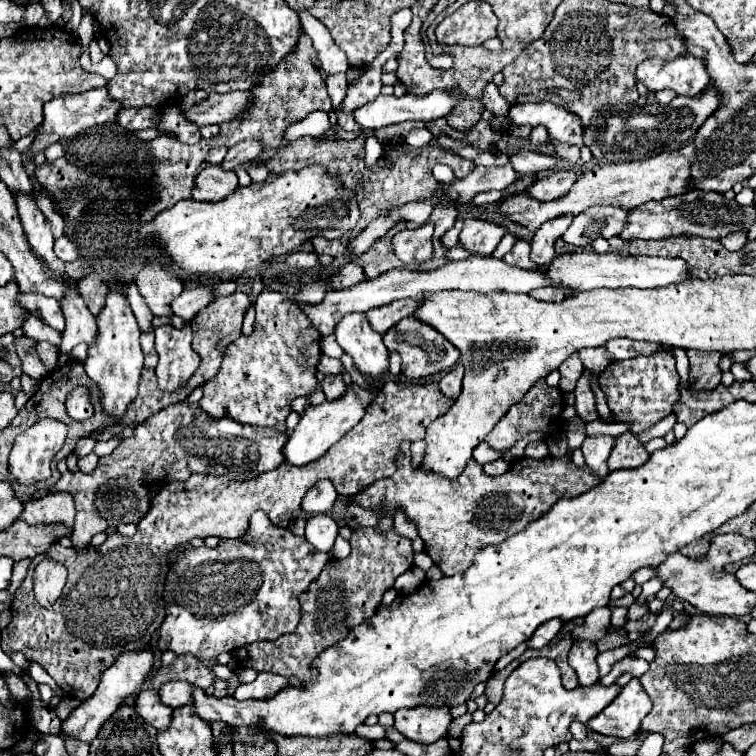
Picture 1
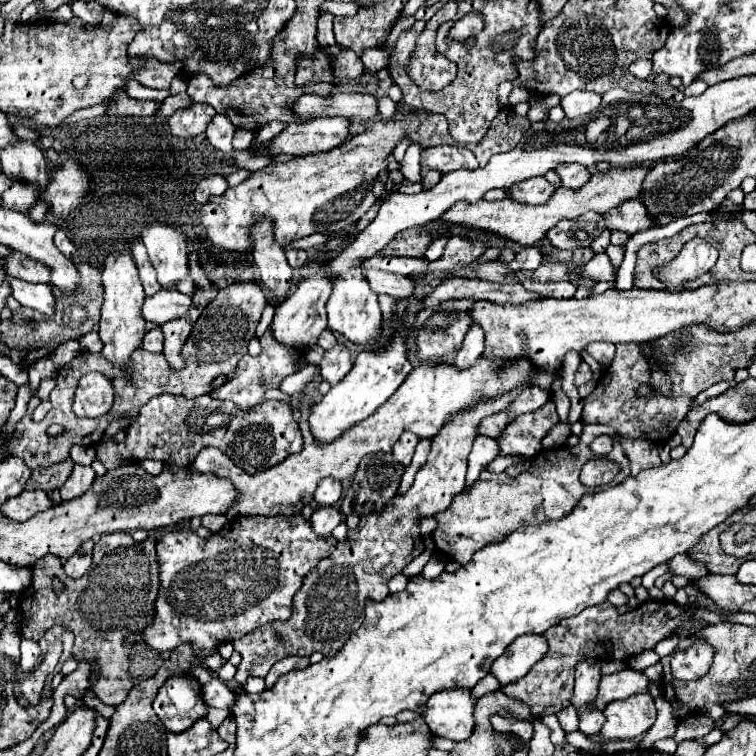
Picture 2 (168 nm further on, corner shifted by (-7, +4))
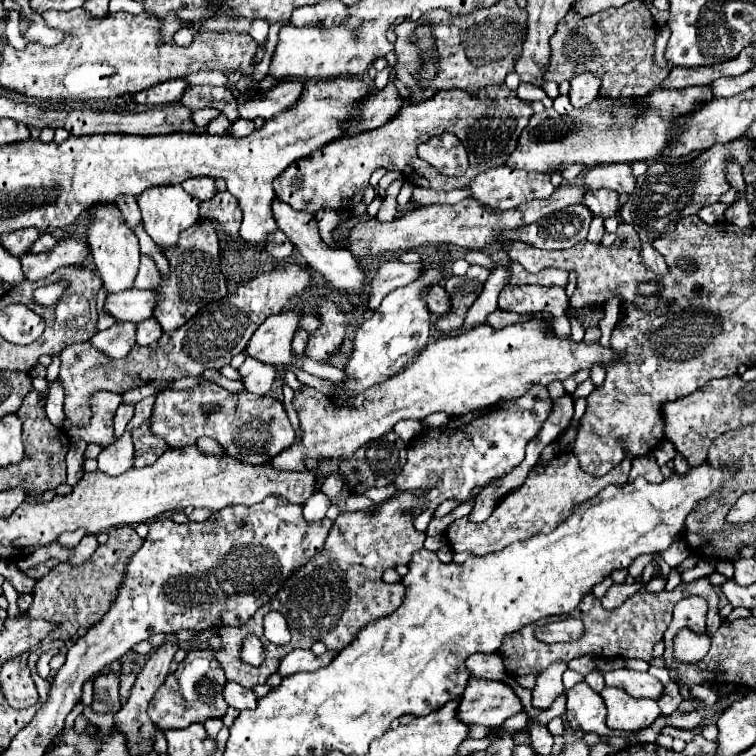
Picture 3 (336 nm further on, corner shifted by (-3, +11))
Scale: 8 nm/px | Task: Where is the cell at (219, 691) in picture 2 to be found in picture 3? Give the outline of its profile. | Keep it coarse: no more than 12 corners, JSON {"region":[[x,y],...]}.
{"region":[[226,681],[230,707],[254,709],[258,697],[238,683]]}

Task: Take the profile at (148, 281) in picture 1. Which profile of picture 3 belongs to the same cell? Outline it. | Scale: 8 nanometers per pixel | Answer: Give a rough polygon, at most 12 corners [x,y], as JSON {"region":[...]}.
{"region":[[180,185],[138,197],[144,231],[166,253],[198,221]]}

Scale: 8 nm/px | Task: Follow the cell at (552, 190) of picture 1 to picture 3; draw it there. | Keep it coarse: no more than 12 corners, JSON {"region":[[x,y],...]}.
{"region":[[496,167],[470,195],[514,209],[554,191],[548,173]]}

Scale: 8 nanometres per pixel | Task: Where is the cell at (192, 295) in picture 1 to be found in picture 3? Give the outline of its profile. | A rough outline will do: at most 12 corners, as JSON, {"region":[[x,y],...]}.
{"region":[[152,289],[110,295],[104,309],[116,321],[152,317],[158,295]]}

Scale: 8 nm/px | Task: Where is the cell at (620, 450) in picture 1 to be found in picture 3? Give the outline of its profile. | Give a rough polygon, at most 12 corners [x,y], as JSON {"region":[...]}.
{"region":[[652,455],[636,457],[632,461],[628,481],[640,475],[650,483],[664,479]]}

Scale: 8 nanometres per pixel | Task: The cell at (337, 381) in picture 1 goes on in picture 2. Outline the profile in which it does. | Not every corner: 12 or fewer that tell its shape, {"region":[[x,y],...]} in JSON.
{"region":[[342,342],[324,352],[320,376],[336,386],[352,368]]}

